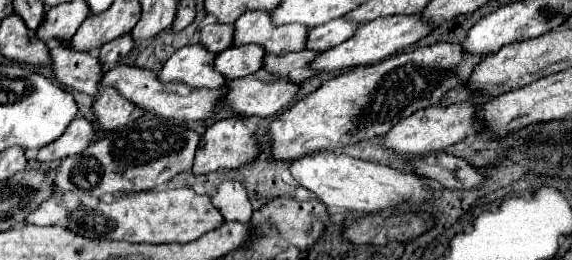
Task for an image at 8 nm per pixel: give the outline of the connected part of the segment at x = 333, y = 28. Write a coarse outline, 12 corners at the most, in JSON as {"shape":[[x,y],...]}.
{"shape":[[347,19],[307,31],[305,49],[323,53],[355,33]]}

